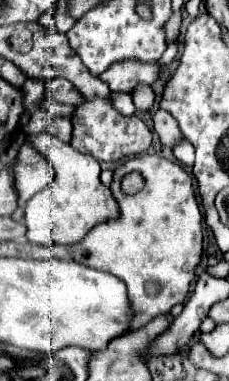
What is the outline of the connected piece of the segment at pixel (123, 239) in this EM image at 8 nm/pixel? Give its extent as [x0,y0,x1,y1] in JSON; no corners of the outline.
[73,153,203,329]

